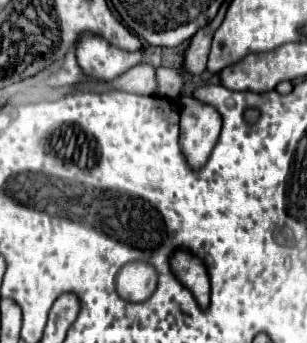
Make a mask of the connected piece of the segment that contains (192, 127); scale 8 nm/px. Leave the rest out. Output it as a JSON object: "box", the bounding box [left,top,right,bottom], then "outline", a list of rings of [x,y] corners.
{"box":[182,98,222,168],"outline":[[[182,98],[182,150],[186,152],[186,160],[190,160],[192,168],[200,168],[220,134],[222,116],[210,104],[204,104],[196,98]]]}

